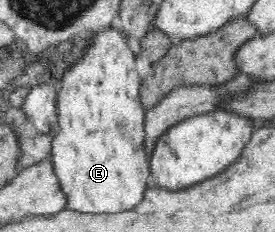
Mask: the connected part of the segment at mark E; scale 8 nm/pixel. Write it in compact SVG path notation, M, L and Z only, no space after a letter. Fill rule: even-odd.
M113 27L101 29L96 33L90 48L84 52L82 60L78 60L75 66L72 66L63 76L61 89L58 90L58 134L54 136L52 142L51 159L54 170L62 191L66 193L68 199L67 208L82 214L118 214L128 212L135 206L138 206L144 198L144 192L150 187L151 179L149 174L149 156L144 146L145 138L145 109L140 100L141 77L135 67L136 55L130 50L127 44L127 37L124 32L114 29Z

